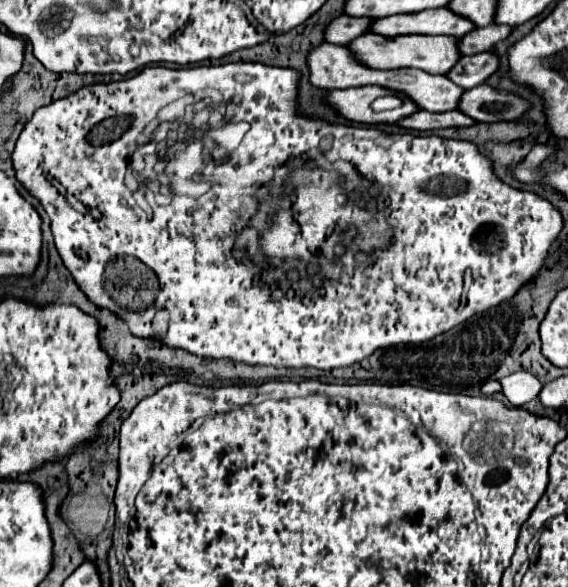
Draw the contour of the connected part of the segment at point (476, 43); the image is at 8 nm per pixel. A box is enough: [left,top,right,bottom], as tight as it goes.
[459,25,511,55]

